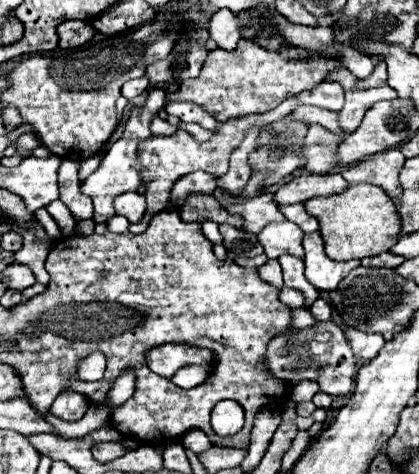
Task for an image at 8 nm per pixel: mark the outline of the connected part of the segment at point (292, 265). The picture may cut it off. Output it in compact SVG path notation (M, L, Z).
M285 253L285 255L279 257L279 263L281 263L281 267L283 267L285 287L299 289L299 291L303 293L305 303L307 303L307 309L309 309L311 303L319 297L319 291L305 279L305 275L303 275L303 259Z

